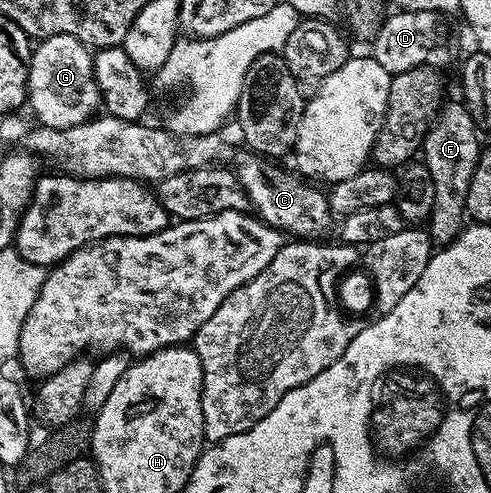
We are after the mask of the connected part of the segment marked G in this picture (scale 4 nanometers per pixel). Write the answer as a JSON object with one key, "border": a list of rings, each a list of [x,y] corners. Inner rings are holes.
{"border":[[[50,36],[33,49],[28,65],[28,101],[35,121],[54,129],[73,128],[101,109],[100,86],[92,67],[94,54],[74,36]]]}

